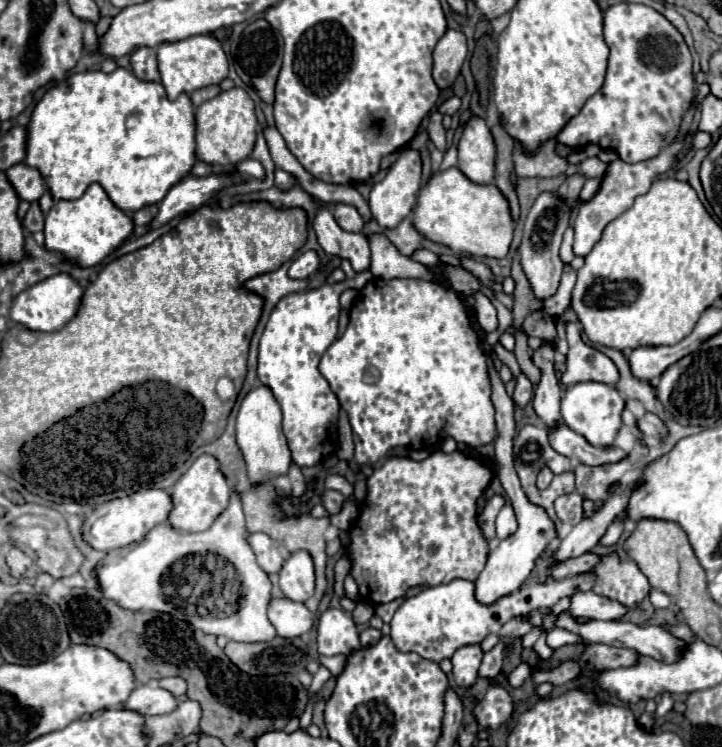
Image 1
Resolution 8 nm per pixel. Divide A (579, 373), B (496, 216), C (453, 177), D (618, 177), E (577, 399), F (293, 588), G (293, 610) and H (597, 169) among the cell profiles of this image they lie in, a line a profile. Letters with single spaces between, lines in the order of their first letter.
A
B C
D
E
F
G
H

